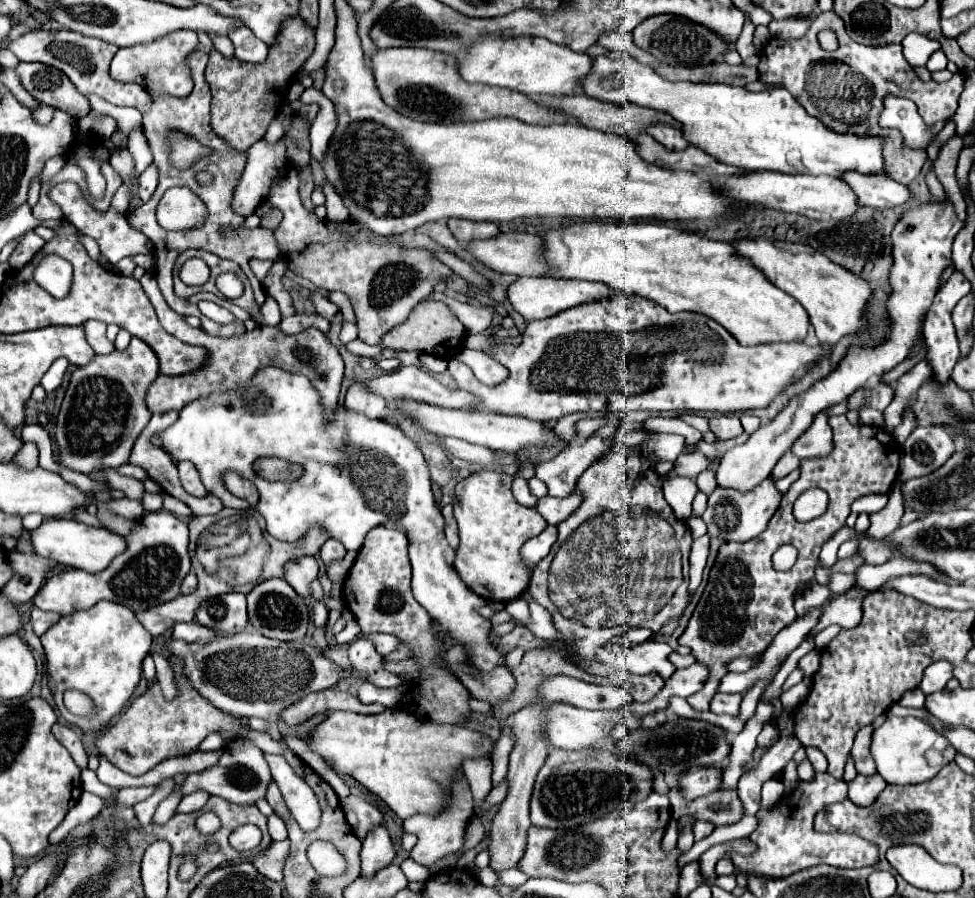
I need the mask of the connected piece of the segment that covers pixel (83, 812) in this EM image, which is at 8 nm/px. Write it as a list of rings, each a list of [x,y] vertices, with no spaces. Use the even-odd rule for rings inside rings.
[[[83,793],[79,803],[67,813],[63,823],[49,835],[49,841],[51,843],[61,843],[69,835],[69,831],[73,831],[75,827],[79,827],[79,825],[87,823],[89,819],[93,819],[101,811],[101,807],[103,807],[101,797],[97,797],[93,793]]]

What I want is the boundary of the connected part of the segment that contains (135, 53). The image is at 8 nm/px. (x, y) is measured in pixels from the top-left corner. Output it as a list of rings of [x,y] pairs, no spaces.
[[[175,31],[175,35],[167,35],[167,39],[159,39],[159,43],[119,49],[111,61],[111,77],[123,83],[135,81],[145,89],[157,89],[175,97],[187,97],[193,91],[193,79],[191,71],[185,65],[185,57],[195,47],[197,47],[195,31]]]

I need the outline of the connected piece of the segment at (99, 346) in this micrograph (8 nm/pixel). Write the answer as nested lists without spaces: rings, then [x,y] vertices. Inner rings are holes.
[[[87,321],[85,325],[85,335],[89,345],[95,349],[95,353],[99,355],[107,355],[111,351],[111,341],[105,337],[105,329],[107,325],[101,321]]]

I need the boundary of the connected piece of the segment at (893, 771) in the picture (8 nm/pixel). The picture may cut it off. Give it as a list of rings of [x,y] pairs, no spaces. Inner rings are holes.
[[[887,717],[887,721],[873,733],[871,753],[877,763],[877,773],[893,785],[929,781],[957,755],[957,751],[943,735],[939,735],[929,723],[917,717]]]

